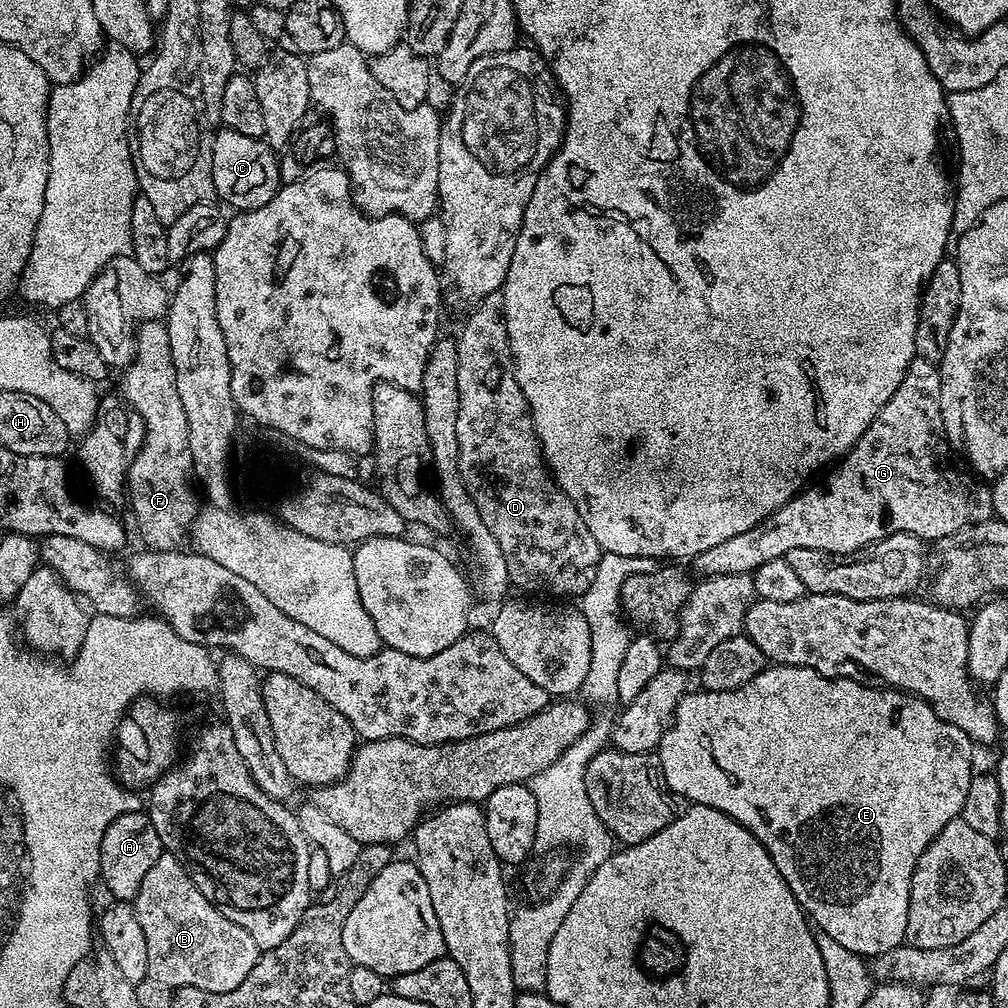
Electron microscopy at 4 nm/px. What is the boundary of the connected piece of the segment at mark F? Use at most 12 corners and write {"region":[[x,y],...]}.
{"region":[[167,323],[135,329],[123,369],[144,423],[126,495],[144,536],[198,515]]}

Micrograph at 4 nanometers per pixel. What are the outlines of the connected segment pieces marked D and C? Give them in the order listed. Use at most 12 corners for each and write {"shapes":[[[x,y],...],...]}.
{"shapes":[[[503,291],[458,350],[460,476],[511,587],[579,598],[602,550],[540,451]],[[221,127],[214,190],[232,210],[266,206],[282,187],[268,141]]]}

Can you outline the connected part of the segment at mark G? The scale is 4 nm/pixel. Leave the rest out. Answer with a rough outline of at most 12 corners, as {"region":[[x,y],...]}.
{"region":[[940,369],[904,380],[817,488],[691,557],[751,574],[801,548],[993,519],[948,461]]}

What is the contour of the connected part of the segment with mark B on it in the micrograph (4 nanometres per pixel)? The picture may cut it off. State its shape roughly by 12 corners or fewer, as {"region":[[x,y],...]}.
{"region":[[161,851],[134,907],[148,974],[232,991],[260,959]]}

